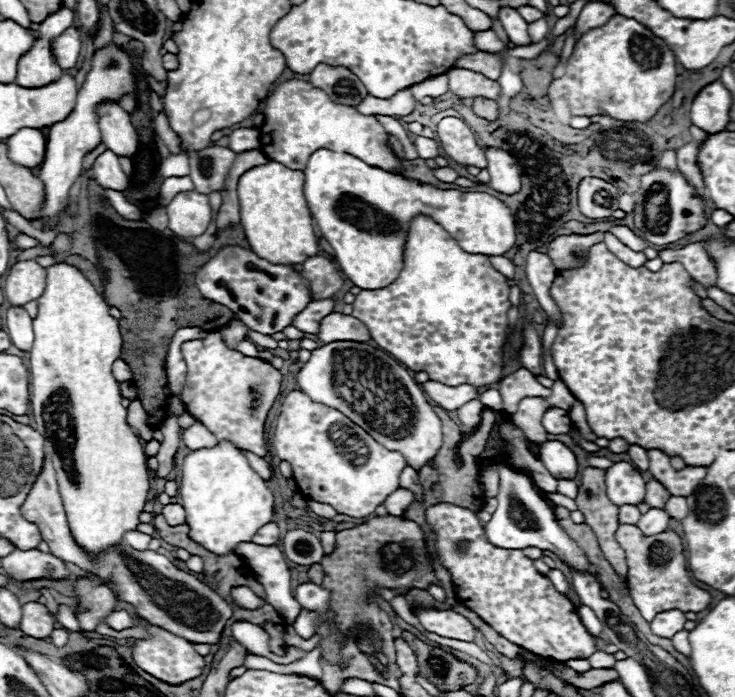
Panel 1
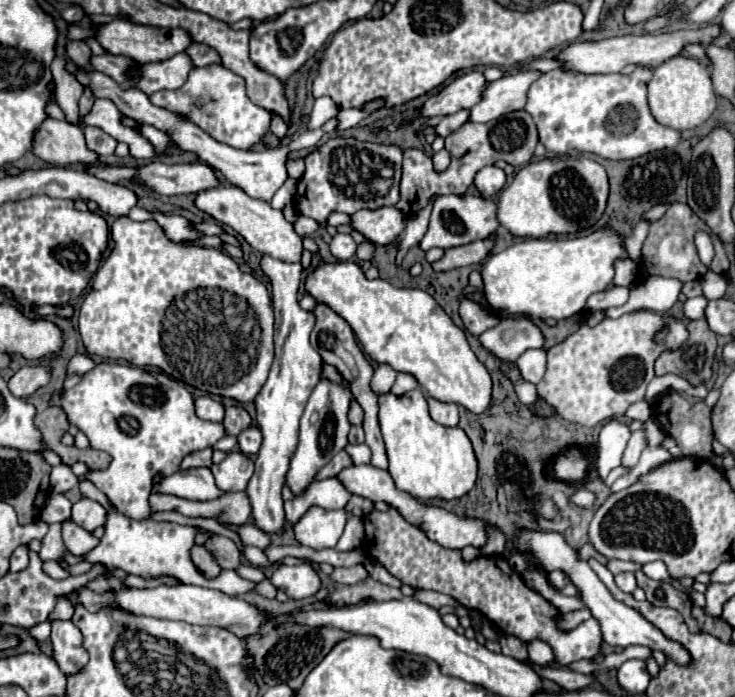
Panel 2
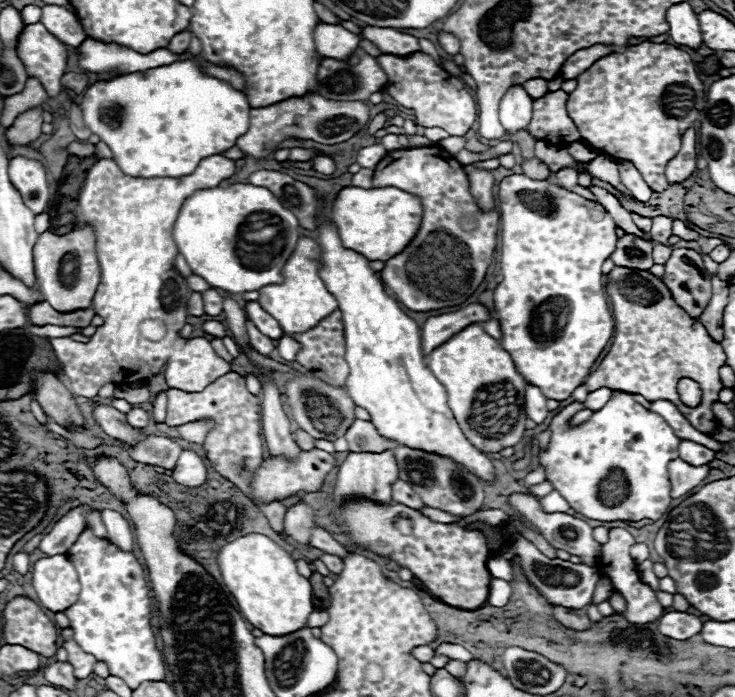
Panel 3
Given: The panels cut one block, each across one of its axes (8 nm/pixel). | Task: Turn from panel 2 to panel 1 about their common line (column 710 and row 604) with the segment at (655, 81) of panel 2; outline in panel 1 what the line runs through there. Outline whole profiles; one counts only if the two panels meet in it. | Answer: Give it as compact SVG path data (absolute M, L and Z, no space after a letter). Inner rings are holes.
M92 576L92 580L76 580L74 586L80 604L88 608L88 612L78 614L82 632L94 632L98 622L114 612L114 604L118 602L116 594L108 584L98 584L96 576Z

